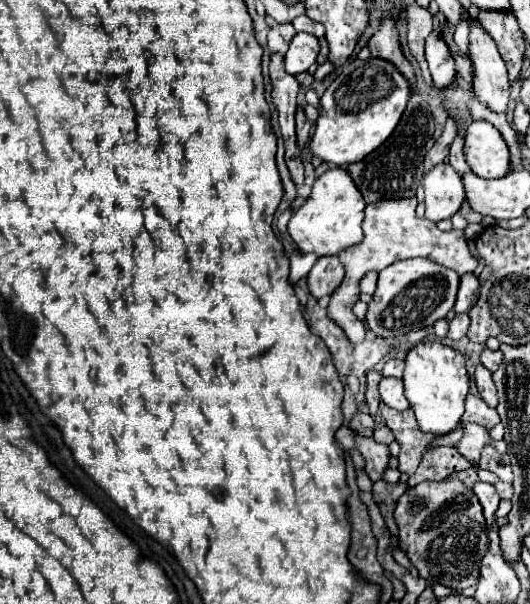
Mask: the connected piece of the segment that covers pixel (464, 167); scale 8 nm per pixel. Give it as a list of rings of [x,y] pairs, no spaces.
[[[456,137],[454,143],[450,145],[450,159],[448,159],[448,163],[454,167],[454,171],[458,175],[464,175],[464,173],[470,171],[468,163],[464,159],[464,139],[462,137]]]

